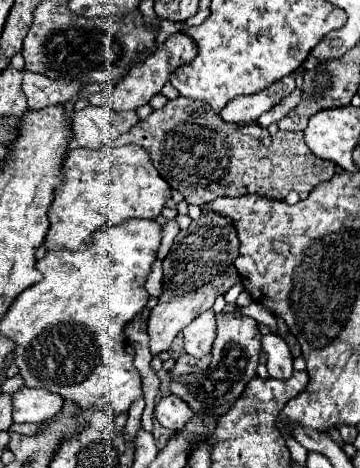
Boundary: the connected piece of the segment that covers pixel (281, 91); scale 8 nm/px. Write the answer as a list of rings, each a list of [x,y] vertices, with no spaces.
[[[296,73],[284,77],[284,81],[276,81],[276,85],[270,85],[260,93],[236,97],[220,111],[220,117],[228,123],[252,123],[262,113],[270,111],[282,97],[292,93],[296,89],[294,81],[296,81]]]

